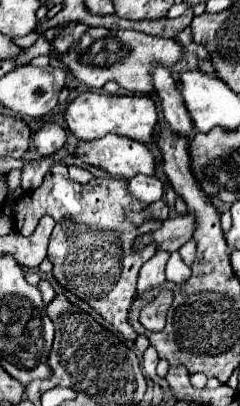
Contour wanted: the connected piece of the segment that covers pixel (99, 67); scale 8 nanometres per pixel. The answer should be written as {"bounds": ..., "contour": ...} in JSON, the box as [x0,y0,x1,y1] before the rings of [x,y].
{"bounds":[59,29,183,93],"contour":[[[87,29],[79,45],[67,55],[59,55],[61,65],[67,67],[79,81],[91,89],[101,89],[107,81],[117,81],[119,87],[131,93],[153,93],[153,67],[163,65],[171,69],[183,57],[183,47],[177,39],[153,37],[139,31],[111,31],[111,29]]]}

